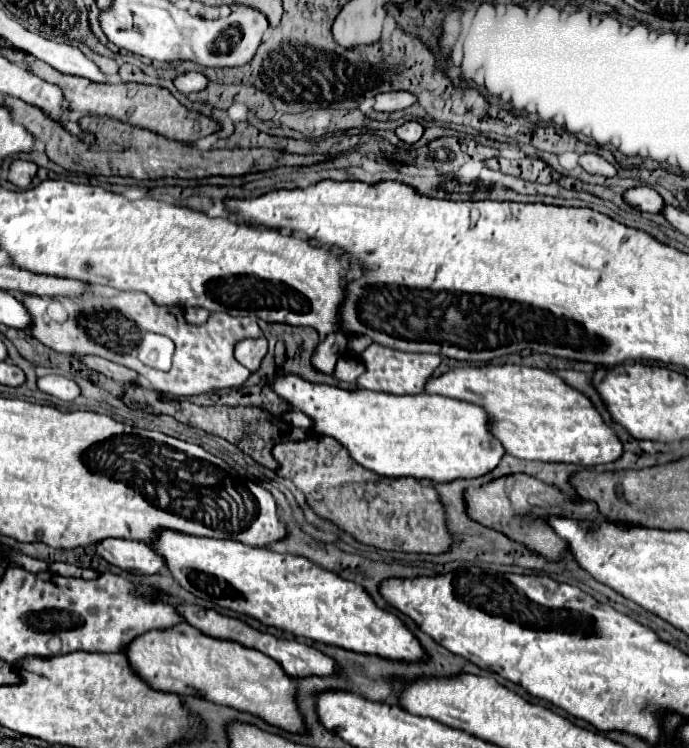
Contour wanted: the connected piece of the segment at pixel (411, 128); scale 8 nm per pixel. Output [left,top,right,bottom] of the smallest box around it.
[395,121,423,143]

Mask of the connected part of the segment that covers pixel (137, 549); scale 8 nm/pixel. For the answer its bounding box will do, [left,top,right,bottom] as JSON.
[95,539,165,573]

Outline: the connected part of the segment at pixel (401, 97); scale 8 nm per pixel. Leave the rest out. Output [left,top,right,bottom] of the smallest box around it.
[373,91,415,113]

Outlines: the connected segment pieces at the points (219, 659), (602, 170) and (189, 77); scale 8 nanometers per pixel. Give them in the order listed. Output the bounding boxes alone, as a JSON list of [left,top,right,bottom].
[[125,623,303,731],[579,153,617,177],[173,71,207,95]]

